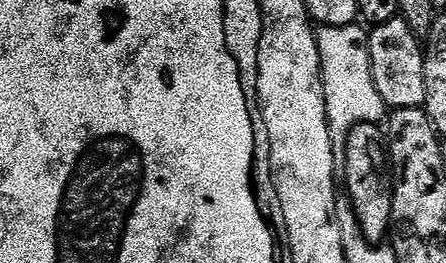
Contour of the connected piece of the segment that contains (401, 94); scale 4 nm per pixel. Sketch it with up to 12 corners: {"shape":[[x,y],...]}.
{"shape":[[394,17],[369,31],[386,108],[424,108],[422,40]]}

